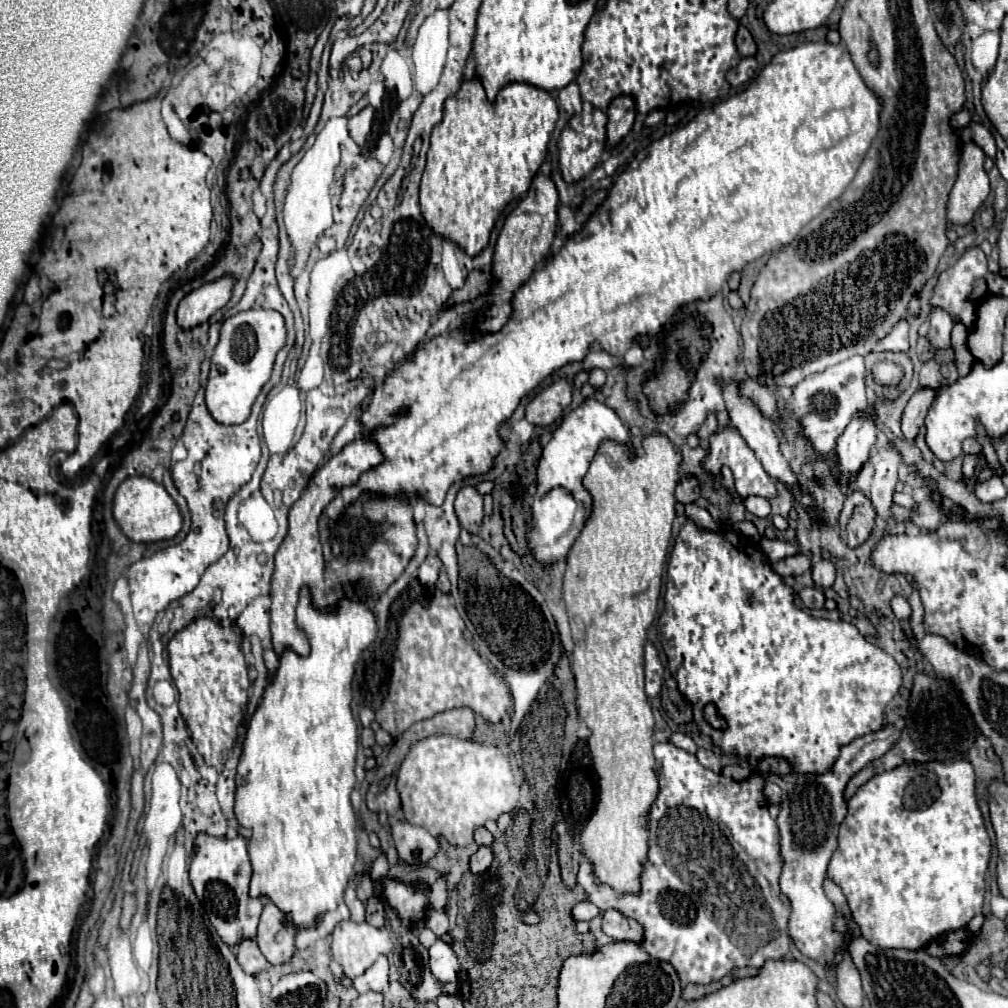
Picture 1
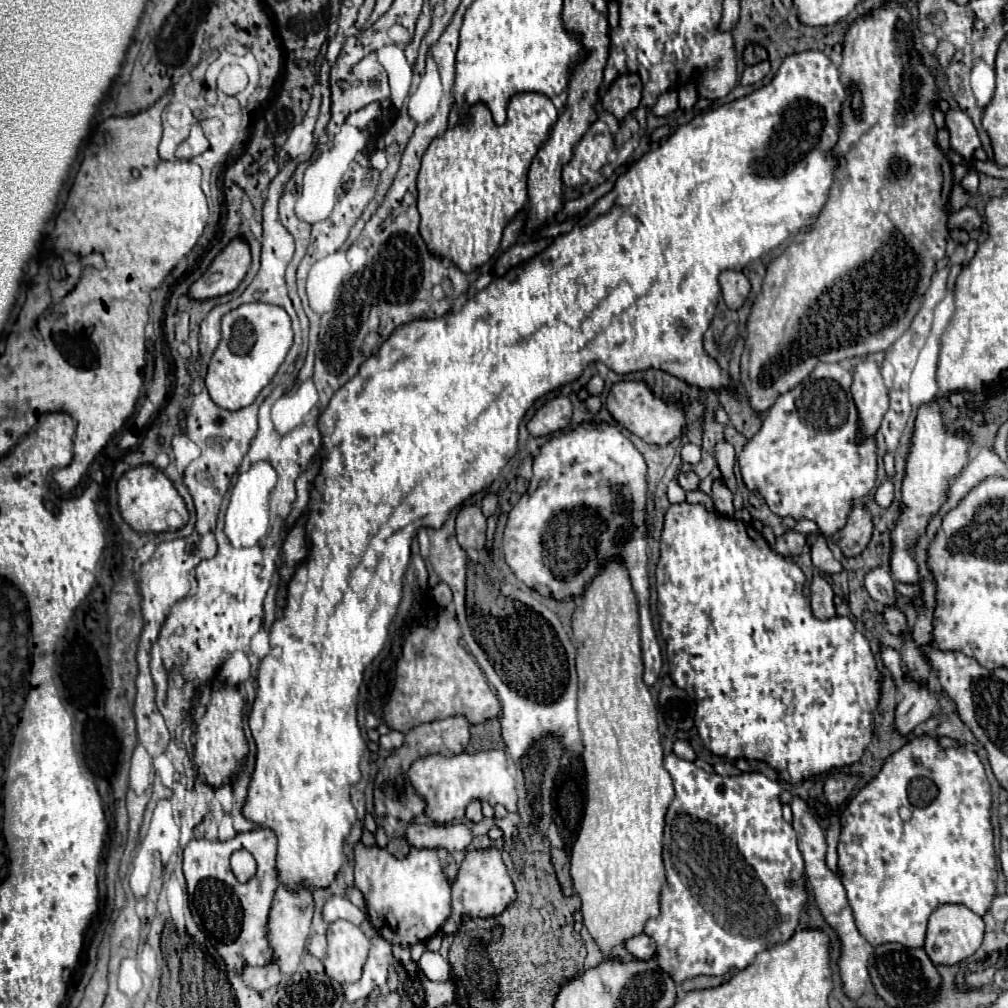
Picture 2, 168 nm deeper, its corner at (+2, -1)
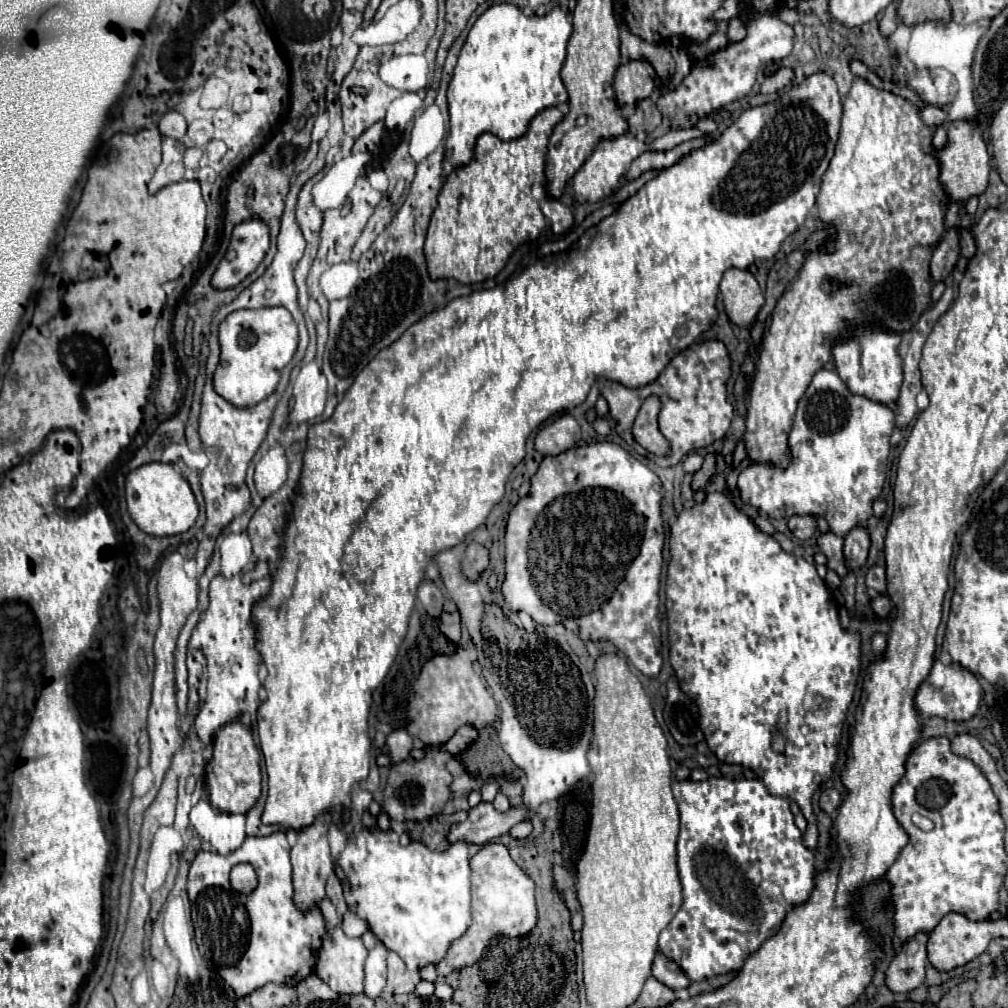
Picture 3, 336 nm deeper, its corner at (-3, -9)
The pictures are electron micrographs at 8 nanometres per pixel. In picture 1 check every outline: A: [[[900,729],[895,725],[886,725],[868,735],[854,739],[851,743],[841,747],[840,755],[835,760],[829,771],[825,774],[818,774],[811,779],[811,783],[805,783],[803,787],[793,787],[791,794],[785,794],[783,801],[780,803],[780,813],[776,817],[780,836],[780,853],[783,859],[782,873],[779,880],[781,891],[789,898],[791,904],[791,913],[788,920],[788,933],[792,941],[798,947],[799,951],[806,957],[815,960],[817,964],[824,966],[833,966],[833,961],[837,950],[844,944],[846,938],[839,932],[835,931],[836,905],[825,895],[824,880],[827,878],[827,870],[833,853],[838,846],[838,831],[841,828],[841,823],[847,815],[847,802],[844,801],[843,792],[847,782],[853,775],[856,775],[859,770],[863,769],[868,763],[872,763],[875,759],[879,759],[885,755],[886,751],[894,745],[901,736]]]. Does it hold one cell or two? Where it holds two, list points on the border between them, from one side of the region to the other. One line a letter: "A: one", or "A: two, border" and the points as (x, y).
A: one

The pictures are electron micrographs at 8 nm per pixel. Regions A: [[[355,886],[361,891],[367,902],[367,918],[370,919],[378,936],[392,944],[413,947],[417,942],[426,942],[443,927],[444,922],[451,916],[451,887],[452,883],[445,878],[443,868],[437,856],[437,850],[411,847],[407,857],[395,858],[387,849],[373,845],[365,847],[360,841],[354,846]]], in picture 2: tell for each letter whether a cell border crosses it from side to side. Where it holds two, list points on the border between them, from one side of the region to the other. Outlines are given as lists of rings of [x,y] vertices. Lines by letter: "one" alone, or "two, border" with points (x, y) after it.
A: one

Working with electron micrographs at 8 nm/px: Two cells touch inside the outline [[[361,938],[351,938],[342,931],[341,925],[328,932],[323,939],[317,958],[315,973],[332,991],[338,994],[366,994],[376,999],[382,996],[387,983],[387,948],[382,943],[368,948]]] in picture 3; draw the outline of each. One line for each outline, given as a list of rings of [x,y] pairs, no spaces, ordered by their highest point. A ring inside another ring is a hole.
[[[341,925],[328,932],[328,936],[323,939],[321,950],[317,958],[315,973],[324,983],[328,984],[332,991],[338,994],[358,995],[364,992],[365,987],[365,960],[367,959],[369,948],[365,946],[361,938],[351,938],[342,931]]]
[[[382,943],[369,948],[365,960],[365,987],[363,994],[376,999],[382,996],[387,983],[387,948]]]

